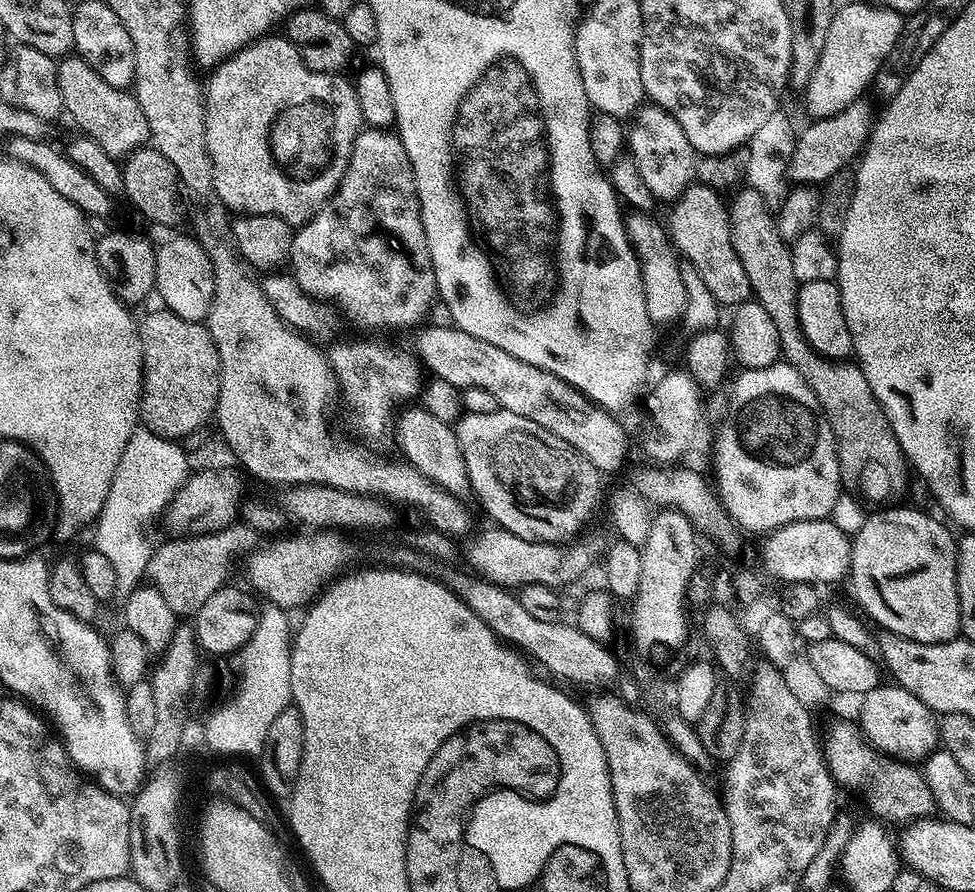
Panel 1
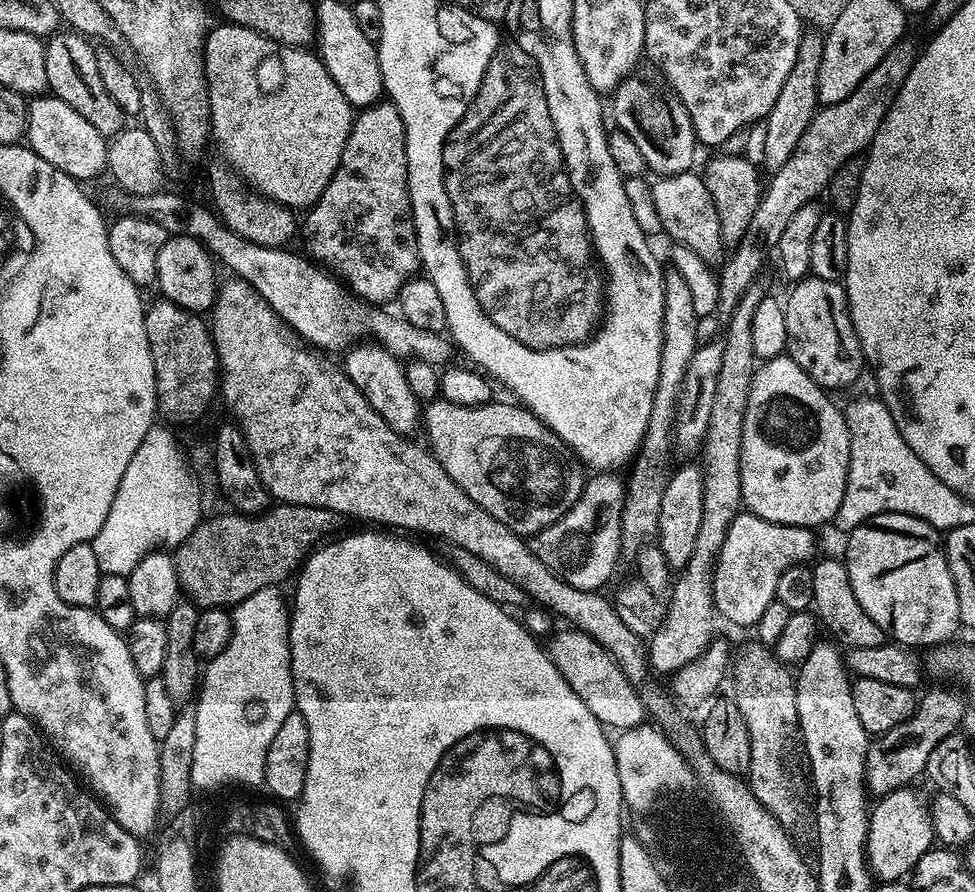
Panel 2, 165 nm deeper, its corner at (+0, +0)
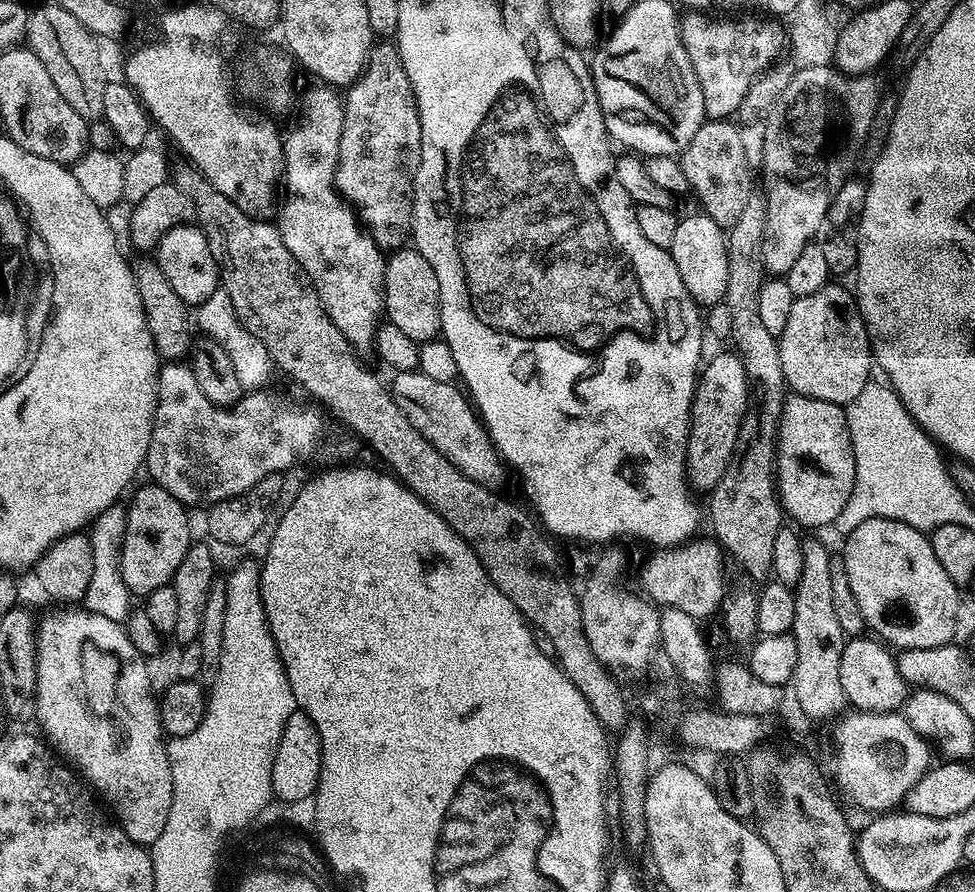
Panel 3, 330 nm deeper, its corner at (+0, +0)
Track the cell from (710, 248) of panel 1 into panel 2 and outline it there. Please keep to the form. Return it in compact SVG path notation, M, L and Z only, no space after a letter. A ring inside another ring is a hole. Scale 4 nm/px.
M689 170L679 172L673 176L660 176L651 181L652 193L654 194L654 206L658 209L658 218L662 218L664 227L663 235L669 236L672 242L681 244L694 250L705 260L715 261L715 256L722 249L722 237L720 234L720 223L718 222L718 210L714 210L714 202L710 198L710 190L706 186L703 175L699 171Z

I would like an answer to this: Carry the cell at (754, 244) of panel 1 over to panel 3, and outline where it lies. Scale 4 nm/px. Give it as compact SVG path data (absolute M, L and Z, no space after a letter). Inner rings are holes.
M709 119L700 127L698 134L690 138L690 146L686 146L678 156L691 195L696 195L704 203L703 215L718 222L718 226L725 230L732 228L734 222L742 218L742 210L746 210L746 202L750 202L754 194L754 168L747 162L741 129L735 123L728 123L732 122Z

